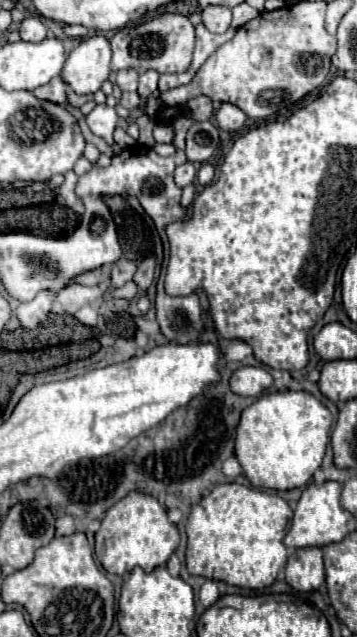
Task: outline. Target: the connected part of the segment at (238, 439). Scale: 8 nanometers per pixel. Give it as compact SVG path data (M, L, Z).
M309 392L263 394L241 412L235 436L235 456L253 486L293 490L305 486L321 466L331 424L331 412Z

